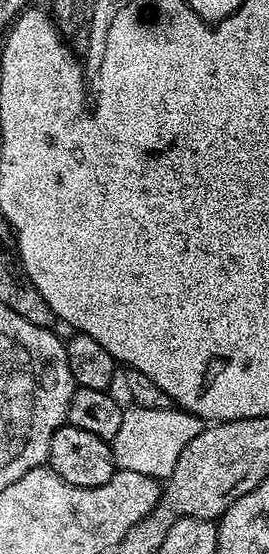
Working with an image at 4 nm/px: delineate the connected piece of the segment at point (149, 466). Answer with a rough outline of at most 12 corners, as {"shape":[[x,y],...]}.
{"shape":[[174,406],[127,407],[115,465],[159,482],[204,421]]}

